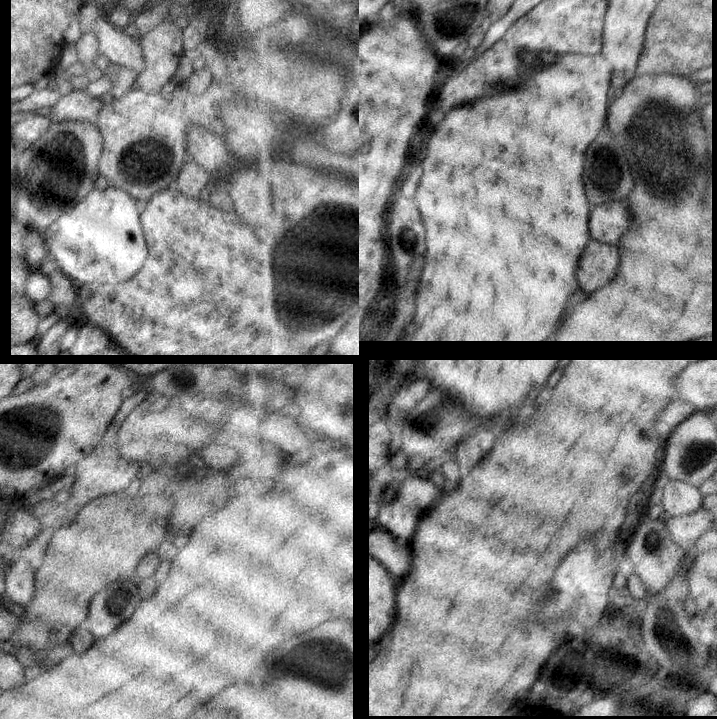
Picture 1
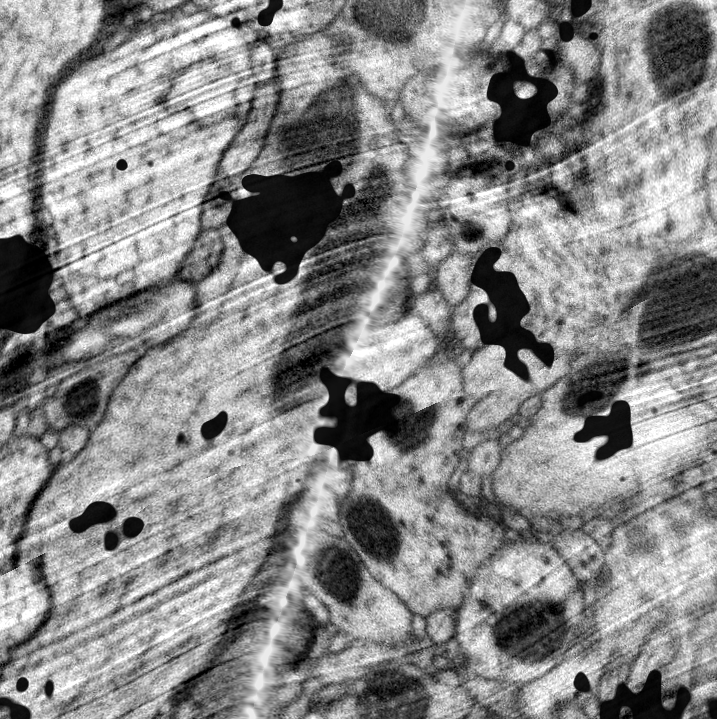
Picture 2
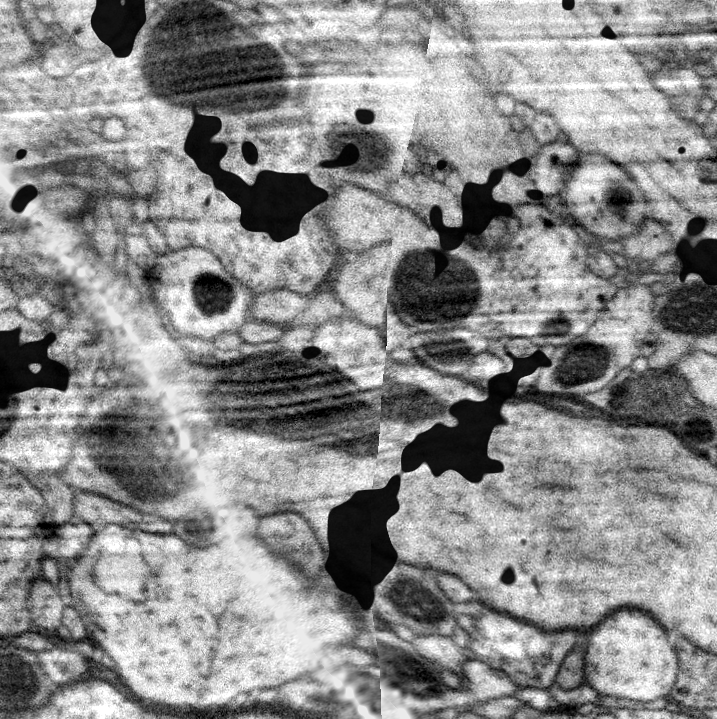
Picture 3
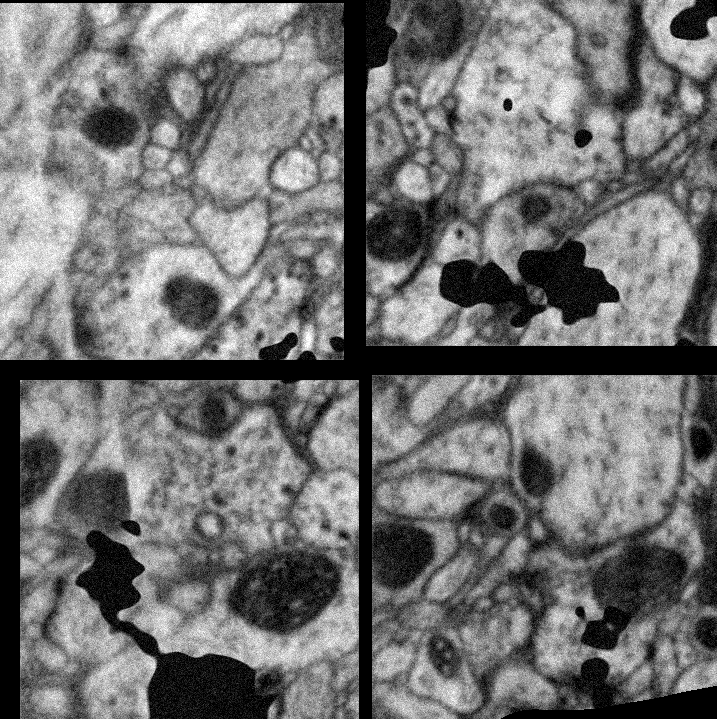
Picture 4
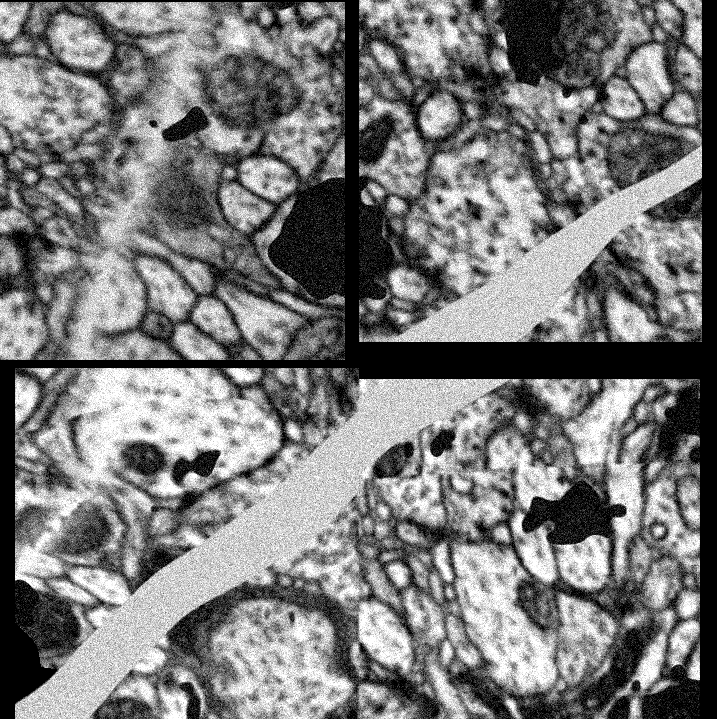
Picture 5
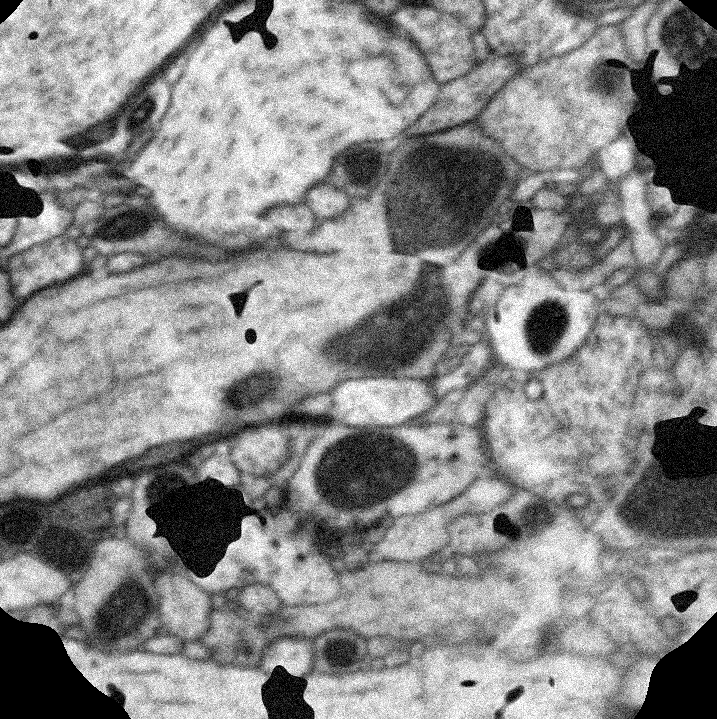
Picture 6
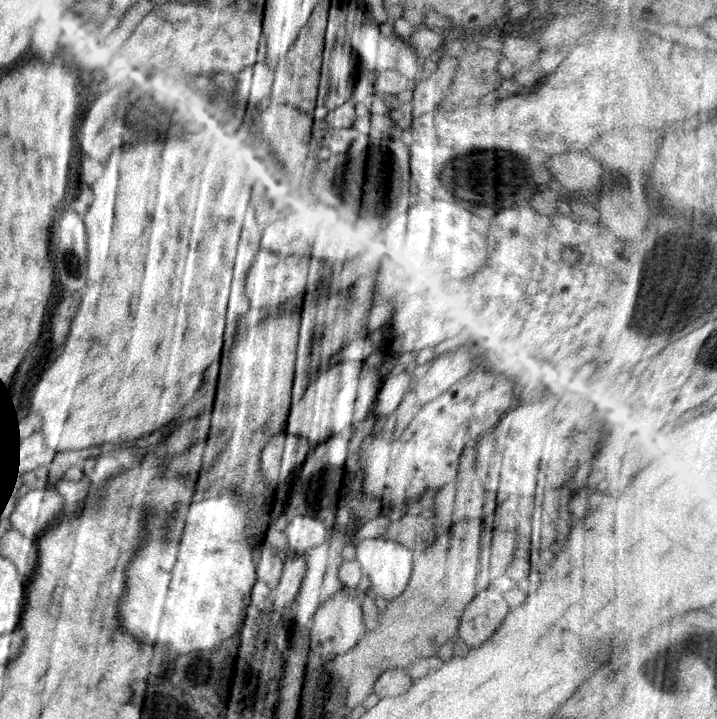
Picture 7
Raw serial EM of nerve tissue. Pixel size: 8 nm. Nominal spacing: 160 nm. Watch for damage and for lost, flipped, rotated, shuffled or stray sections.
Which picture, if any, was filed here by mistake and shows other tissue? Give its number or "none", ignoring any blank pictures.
5

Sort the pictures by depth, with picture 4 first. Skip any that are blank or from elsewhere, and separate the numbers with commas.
4, 7, 1, 6, 3, 2

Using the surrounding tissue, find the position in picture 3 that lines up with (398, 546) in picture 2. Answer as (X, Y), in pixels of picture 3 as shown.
(553, 299)

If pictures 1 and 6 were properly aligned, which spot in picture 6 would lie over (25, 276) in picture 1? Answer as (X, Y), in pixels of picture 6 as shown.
(442, 316)

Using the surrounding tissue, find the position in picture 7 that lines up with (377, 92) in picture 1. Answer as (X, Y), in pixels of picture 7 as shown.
(40, 104)

